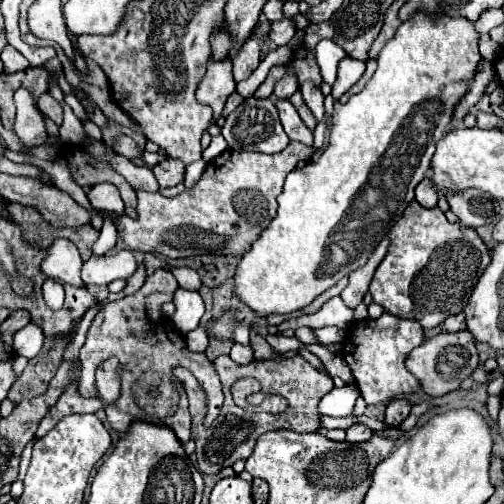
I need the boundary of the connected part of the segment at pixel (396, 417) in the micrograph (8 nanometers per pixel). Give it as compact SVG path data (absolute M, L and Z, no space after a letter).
M394 399L388 403L386 407L386 423L390 427L398 427L398 423L402 423L412 411L412 403L408 399Z

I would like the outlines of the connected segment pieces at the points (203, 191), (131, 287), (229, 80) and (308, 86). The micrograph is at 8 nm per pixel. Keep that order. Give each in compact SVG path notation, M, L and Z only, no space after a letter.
M290 143L284 151L274 155L228 149L208 163L200 183L192 191L164 197L159 192L137 190L137 218L110 215L114 217L124 243L132 251L150 251L172 259L204 253L242 257L276 217L276 197L282 193L286 175L300 161L312 159L312 155L314 147L302 143Z
M142 262L138 267L136 273L128 280L125 288L119 293L110 293L104 301L99 302L98 305L96 305L96 309L100 309L100 305L104 305L104 303L121 299L126 295L134 294L143 286L146 281L146 278L147 275L145 272L145 266Z
M230 57L220 59L220 61L210 59L206 75L198 83L196 99L200 103L206 103L206 105L212 107L212 111L214 111L212 123L220 119L224 103L226 103L228 95L232 95L234 91L236 91L236 81L232 77L232 61L230 61Z
M304 83L304 87L300 87L300 91L302 91L302 97L304 97L306 105L308 105L310 111L314 113L316 121L322 121L324 115L326 115L326 109L324 109L324 95L322 95L322 91L320 91L316 85L312 85L312 83Z

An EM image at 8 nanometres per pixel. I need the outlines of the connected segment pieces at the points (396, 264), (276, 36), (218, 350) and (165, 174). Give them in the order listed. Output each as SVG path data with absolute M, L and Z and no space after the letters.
M412 201L390 231L390 249L384 263L376 269L370 293L374 303L382 305L388 313L416 319L424 329L432 329L446 317L464 311L472 287L488 263L490 251L474 229L448 223L438 207L424 209Z
M282 19L282 21L274 21L272 23L272 29L268 33L268 37L276 43L276 45L288 45L290 39L294 37L296 29L294 29L294 23L292 19Z
M209 337L209 346L205 351L206 356L210 361L214 361L222 354L229 354L234 342L230 340L215 340Z
M164 159L152 171L160 187L174 187L184 179L184 163L180 163L178 159Z

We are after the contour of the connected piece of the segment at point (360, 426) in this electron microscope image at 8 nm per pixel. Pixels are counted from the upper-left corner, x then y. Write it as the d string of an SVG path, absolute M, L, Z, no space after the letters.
M354 423L354 425L346 431L346 439L352 441L352 443L364 443L364 441L368 441L372 435L374 435L374 431L372 431L368 425L364 425L364 423Z

